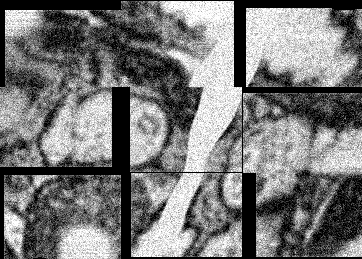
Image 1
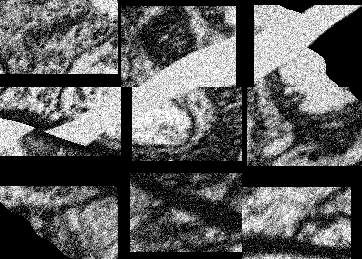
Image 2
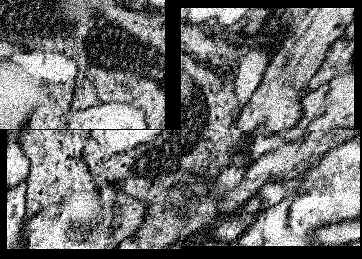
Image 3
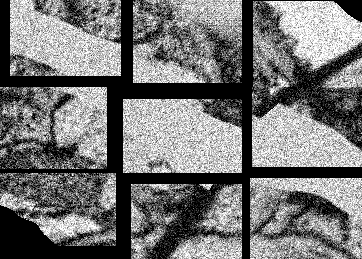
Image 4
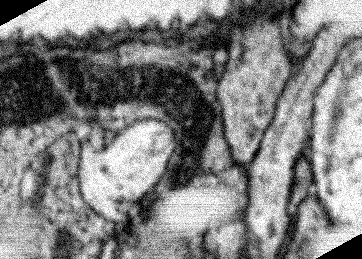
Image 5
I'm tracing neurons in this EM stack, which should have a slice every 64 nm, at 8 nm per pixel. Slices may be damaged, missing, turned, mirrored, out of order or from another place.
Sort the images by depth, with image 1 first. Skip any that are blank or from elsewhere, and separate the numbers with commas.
1, 4, 5, 2, 3

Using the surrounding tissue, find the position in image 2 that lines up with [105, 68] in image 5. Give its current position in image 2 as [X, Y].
[185, 36]

